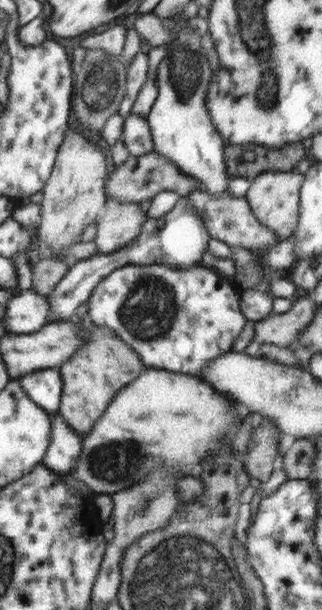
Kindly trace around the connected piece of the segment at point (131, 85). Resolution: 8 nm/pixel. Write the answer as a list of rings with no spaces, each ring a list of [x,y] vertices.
[[[139,51],[133,60],[128,65],[128,84],[126,87],[126,94],[123,97],[119,113],[127,118],[131,115],[133,105],[137,101],[139,92],[145,82],[147,81],[150,68],[150,56]]]

